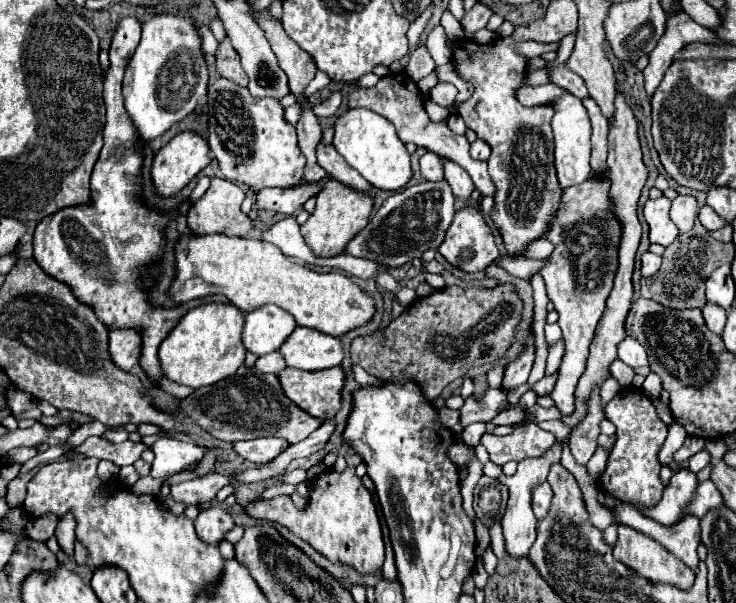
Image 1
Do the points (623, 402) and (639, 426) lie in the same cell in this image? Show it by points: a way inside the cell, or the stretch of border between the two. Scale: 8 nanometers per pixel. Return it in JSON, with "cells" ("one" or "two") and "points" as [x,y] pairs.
{"cells":"one","points":[[626,414]]}

